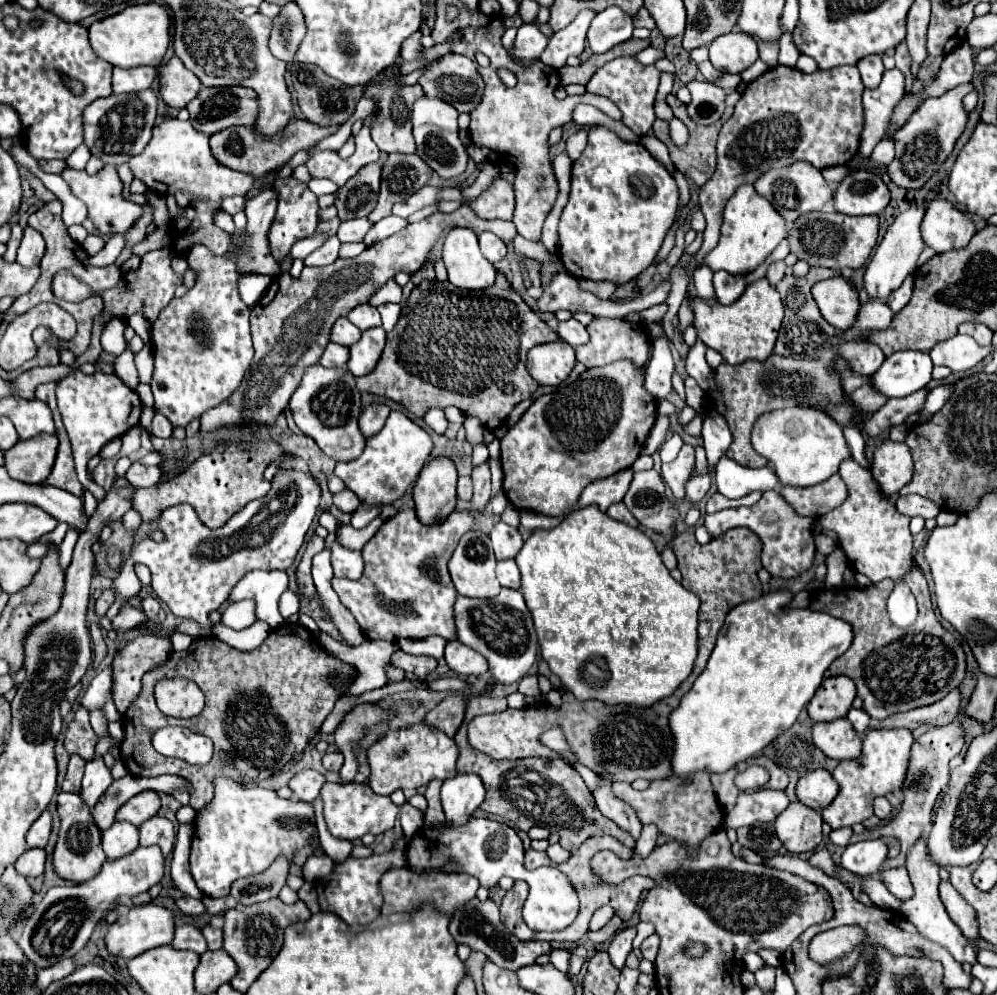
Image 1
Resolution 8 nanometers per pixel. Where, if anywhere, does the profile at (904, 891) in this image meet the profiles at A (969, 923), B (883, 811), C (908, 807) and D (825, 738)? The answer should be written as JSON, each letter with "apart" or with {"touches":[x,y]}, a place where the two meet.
{"A":"apart","B":"apart","C":{"touches":[892,867]},"D":"apart"}

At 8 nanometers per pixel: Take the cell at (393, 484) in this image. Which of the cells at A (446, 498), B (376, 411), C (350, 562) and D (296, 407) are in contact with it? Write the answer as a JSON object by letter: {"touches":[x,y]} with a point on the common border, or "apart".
{"A":{"touches":[420,471]},"B":{"touches":[381,428]},"C":"apart","D":{"touches":[355,458]}}

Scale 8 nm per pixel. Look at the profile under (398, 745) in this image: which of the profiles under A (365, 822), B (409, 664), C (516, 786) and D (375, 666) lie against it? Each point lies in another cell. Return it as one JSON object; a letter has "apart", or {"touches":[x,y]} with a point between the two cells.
{"A":{"touches":[377,792]},"B":"apart","C":{"touches":[458,754]},"D":"apart"}

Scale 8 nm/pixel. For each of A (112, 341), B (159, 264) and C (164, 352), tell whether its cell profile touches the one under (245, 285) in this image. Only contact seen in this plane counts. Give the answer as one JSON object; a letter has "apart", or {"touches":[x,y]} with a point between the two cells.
{"A":"apart","B":"apart","C":{"touches":[239,294]}}

